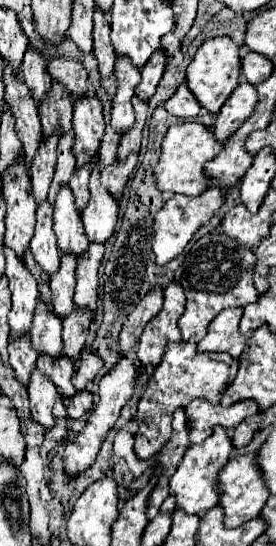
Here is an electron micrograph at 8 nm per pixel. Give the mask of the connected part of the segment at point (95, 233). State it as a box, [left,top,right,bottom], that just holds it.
[81,154,119,244]

